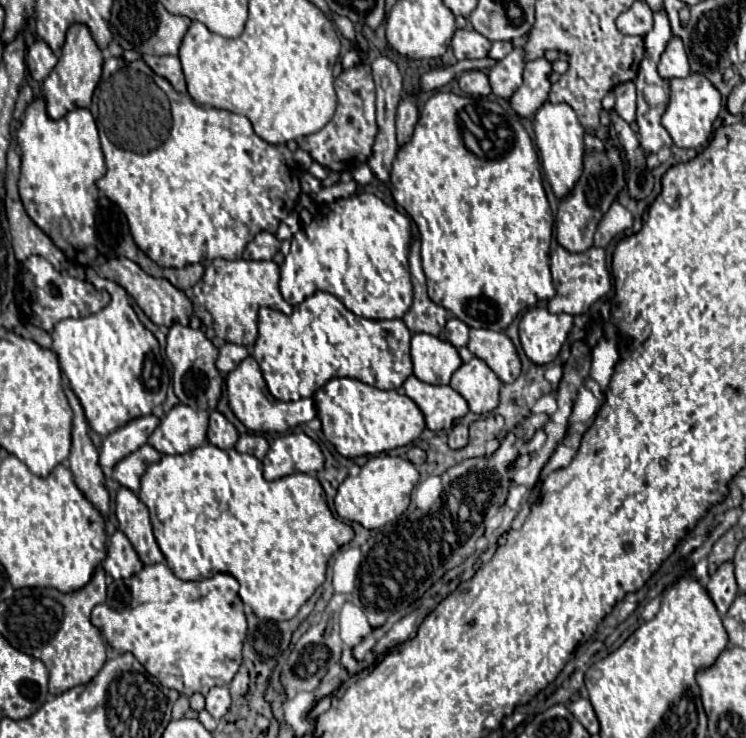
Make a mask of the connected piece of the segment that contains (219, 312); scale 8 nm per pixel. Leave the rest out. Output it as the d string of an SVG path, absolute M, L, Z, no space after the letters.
M216 258L206 266L206 274L194 286L194 314L210 328L214 328L216 336L224 342L232 342L238 346L254 346L256 342L256 316L262 306L272 310L282 310L284 314L292 314L292 306L282 298L278 290L280 270L278 264L256 262L256 260L222 260Z

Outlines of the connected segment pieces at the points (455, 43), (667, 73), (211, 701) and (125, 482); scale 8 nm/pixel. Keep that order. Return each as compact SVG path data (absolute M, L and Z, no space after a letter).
M462 28L456 30L452 36L452 50L458 60L464 58L486 58L490 50L490 40L486 40L482 34Z
M676 36L670 40L670 44L666 46L666 52L660 58L658 64L658 74L664 80L672 80L672 78L686 78L690 74L688 68L688 58L686 52L682 48L682 40L678 40Z
M214 686L206 696L206 710L214 720L220 720L230 708L230 692L226 686Z
M144 444L144 446L140 446L136 452L128 454L126 458L122 458L122 460L112 468L110 478L116 480L120 486L130 488L130 490L136 494L138 488L140 488L140 476L142 476L142 472L148 468L148 464L158 462L160 456L162 456L162 454L158 454L152 446Z

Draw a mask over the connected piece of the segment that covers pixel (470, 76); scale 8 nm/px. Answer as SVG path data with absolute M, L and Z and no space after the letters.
M470 70L470 72L464 72L458 80L460 84L460 90L468 96L488 96L492 90L490 90L490 82L488 82L488 76L480 70Z

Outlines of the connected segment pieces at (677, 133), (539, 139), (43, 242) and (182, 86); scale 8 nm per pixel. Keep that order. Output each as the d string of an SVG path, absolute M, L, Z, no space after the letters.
M690 74L686 80L670 82L670 102L662 114L662 126L680 148L702 150L712 136L712 124L720 112L720 92L704 76Z
M546 102L534 116L536 146L542 158L542 170L552 186L552 192L558 200L570 196L576 182L582 176L584 168L584 128L580 126L574 110L568 104L550 104Z
M10 148L8 150L8 168L6 168L6 216L8 216L8 224L10 224L10 234L12 234L12 248L16 252L18 262L24 262L28 256L38 254L46 260L50 260L50 264L54 268L58 268L60 272L64 272L68 268L68 260L64 256L64 252L60 248L56 248L56 244L30 220L30 216L26 214L22 200L18 196L18 176L20 176L20 154Z
M142 56L142 60L162 78L166 78L178 92L186 92L186 82L178 56Z

